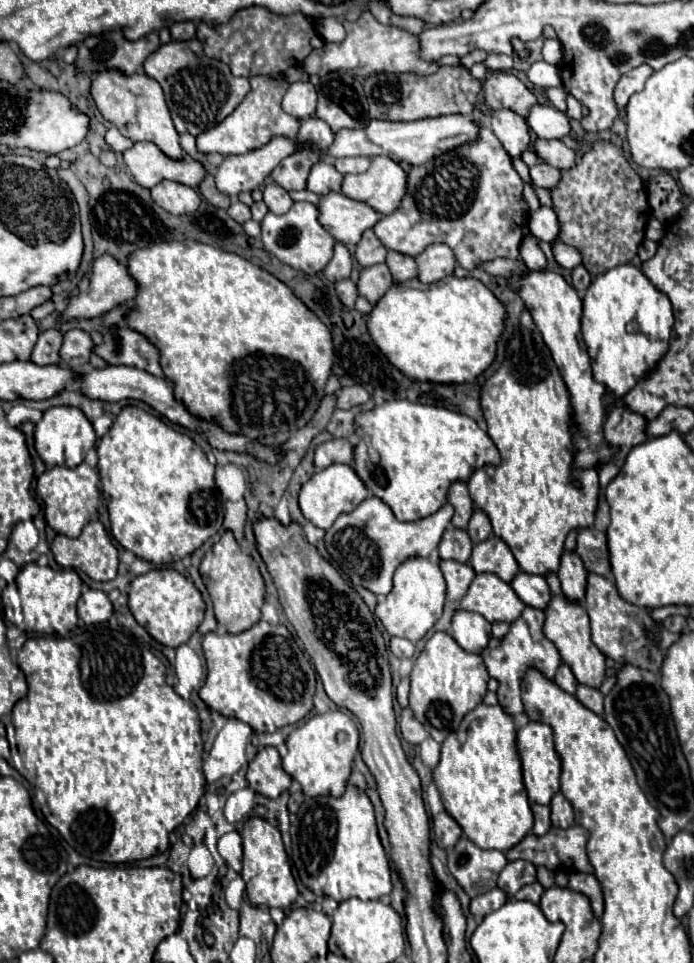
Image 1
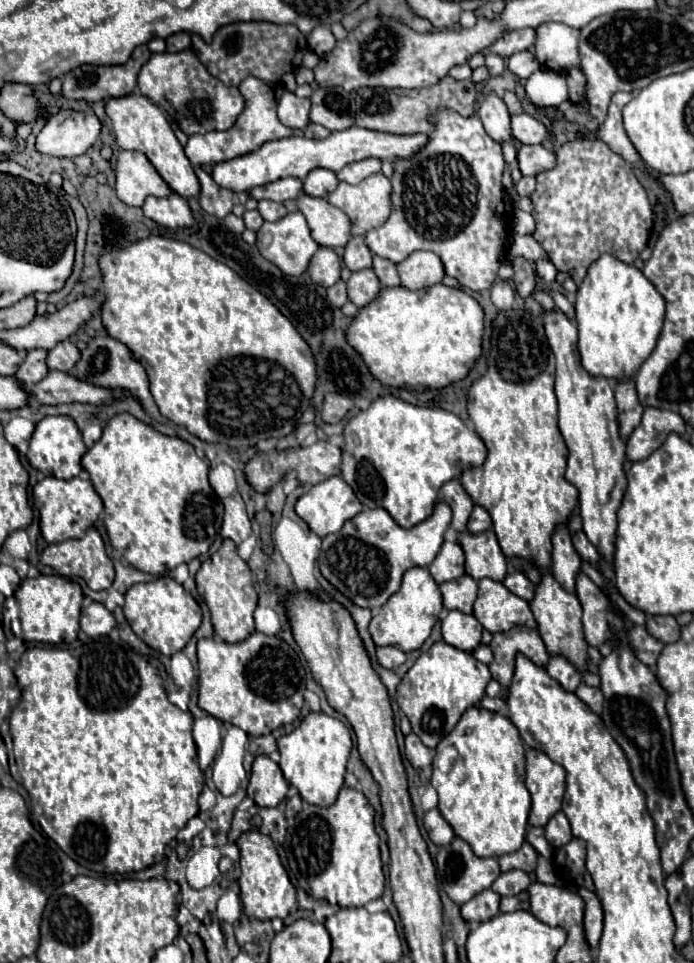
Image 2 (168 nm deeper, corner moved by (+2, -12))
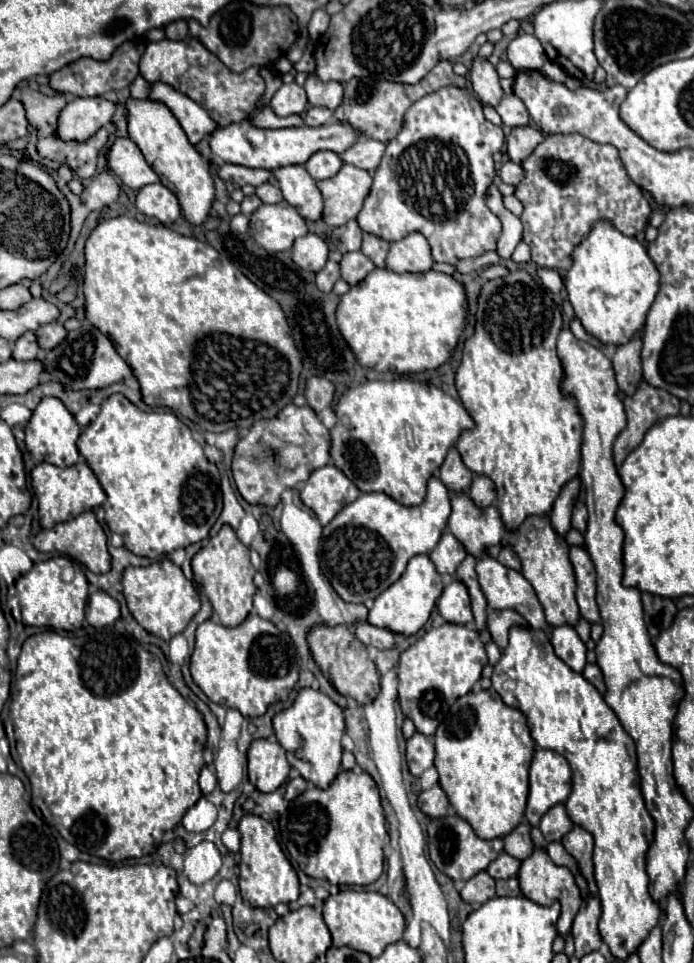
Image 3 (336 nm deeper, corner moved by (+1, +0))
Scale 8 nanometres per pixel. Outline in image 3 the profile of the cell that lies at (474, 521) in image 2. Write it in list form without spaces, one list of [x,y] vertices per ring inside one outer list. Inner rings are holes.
[[[476,476],[470,486],[470,498],[476,502],[476,506],[494,504],[494,500],[496,500],[494,482],[488,476]]]

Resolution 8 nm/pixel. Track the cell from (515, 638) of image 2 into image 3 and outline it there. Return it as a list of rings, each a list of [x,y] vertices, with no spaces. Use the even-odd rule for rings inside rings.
[[[488,610],[488,630],[500,650],[504,650],[504,646],[508,644],[508,630],[514,624],[526,626],[526,620],[516,610]]]

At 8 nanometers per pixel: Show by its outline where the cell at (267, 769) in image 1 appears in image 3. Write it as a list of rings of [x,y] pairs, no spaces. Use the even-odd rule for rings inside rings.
[[[264,738],[254,740],[246,756],[248,756],[248,778],[260,792],[274,792],[288,780],[290,764],[280,744],[272,744]]]

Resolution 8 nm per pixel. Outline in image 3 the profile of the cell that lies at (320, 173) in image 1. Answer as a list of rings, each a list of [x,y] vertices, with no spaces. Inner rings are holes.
[[[320,150],[320,152],[312,154],[310,160],[306,162],[306,170],[314,180],[332,178],[340,168],[342,168],[340,156],[330,150]]]

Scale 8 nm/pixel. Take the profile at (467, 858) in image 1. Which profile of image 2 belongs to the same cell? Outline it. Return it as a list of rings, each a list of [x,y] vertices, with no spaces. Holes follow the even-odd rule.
[[[455,838],[449,846],[443,846],[439,848],[437,852],[437,874],[439,874],[439,880],[447,892],[447,896],[455,902],[455,904],[465,904],[469,902],[473,896],[477,896],[479,892],[491,888],[491,884],[499,878],[501,870],[499,870],[499,864],[497,864],[497,858],[477,858],[471,850],[471,846],[461,840],[461,838]]]

